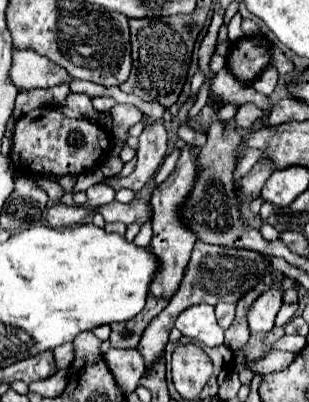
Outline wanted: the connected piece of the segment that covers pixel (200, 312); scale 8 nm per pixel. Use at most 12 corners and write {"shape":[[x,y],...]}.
{"shape":[[195,304],[175,326],[205,346],[221,346],[223,330],[215,308]]}

